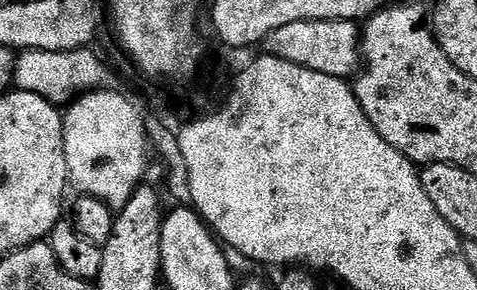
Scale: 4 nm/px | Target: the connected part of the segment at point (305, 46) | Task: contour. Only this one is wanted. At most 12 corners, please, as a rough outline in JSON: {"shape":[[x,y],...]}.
{"shape":[[352,20],[292,22],[269,55],[349,81],[363,63]]}

